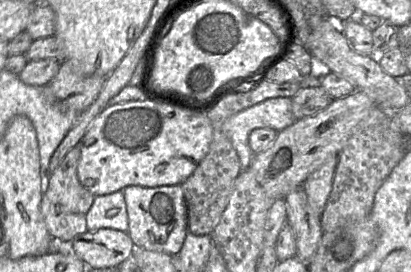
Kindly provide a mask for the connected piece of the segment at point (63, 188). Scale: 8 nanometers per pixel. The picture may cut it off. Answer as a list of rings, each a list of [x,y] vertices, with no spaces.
[[[80,143],[71,149],[57,168],[46,176],[44,194],[67,212],[86,215],[95,196],[85,189],[77,176],[81,157]]]

